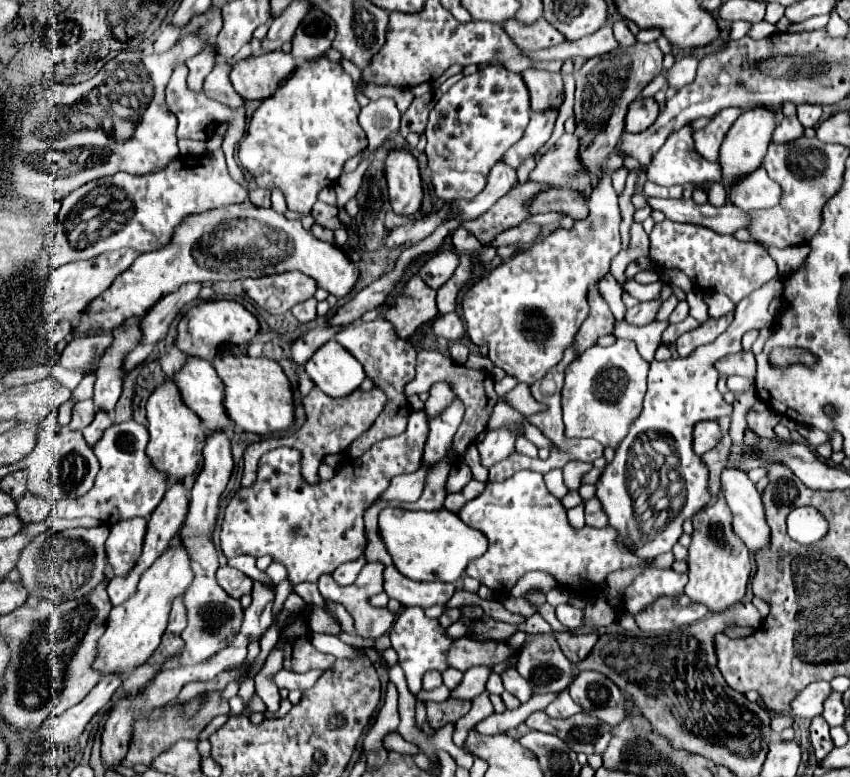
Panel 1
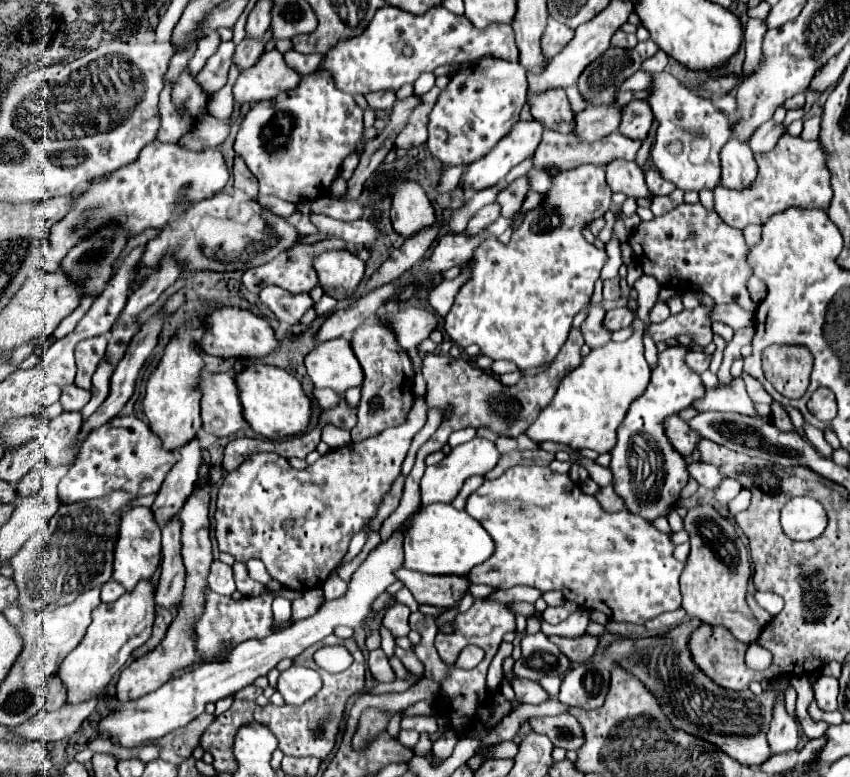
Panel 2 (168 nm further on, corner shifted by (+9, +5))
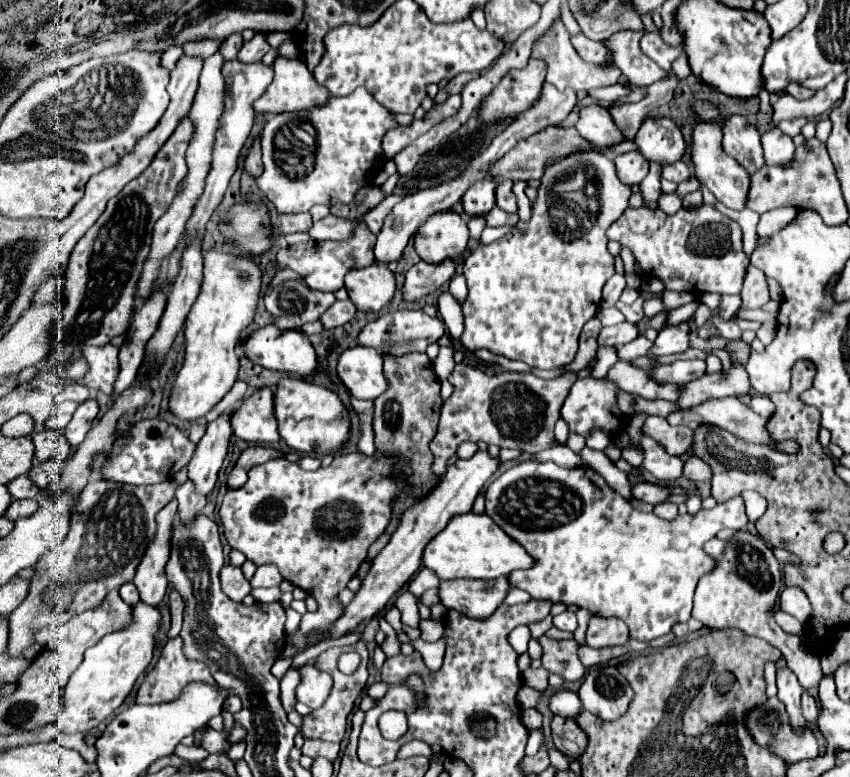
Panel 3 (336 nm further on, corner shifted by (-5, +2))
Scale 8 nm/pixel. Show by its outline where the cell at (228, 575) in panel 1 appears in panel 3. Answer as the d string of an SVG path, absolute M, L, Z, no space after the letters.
M234 565L222 567L222 571L220 571L220 583L222 583L222 591L232 601L242 601L252 591L250 583L242 575L242 569L240 567L234 567Z

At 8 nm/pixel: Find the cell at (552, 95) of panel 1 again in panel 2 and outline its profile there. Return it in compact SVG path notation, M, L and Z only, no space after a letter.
M562 88L548 90L544 94L530 94L530 108L534 118L550 130L558 130L562 134L574 132L574 112Z

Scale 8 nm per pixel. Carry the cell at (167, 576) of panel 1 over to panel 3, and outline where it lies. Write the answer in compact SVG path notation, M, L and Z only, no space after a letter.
M138 601L132 605L132 621L124 629L118 629L114 633L104 635L100 643L86 649L84 661L80 667L72 673L64 701L62 701L62 713L58 717L58 725L62 733L86 733L100 725L114 709L118 709L126 695L132 691L138 675L142 675L152 659L152 651L156 645L156 631L160 625L160 609L154 605L148 605L144 601Z

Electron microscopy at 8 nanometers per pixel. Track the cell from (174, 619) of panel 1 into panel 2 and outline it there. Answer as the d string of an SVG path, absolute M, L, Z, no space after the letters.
M174 516L170 522L162 526L162 574L156 590L156 604L168 608L174 614L174 604L180 602L184 590L186 570L182 564L182 522Z

